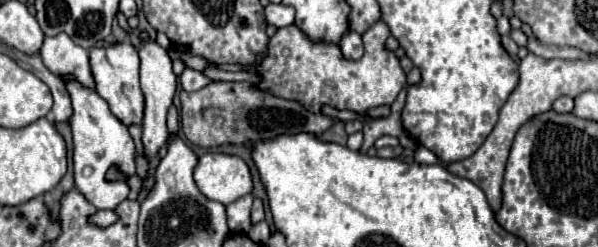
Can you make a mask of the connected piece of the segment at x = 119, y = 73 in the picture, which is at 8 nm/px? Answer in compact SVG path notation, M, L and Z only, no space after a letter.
M119 41L109 47L93 47L89 53L91 59L91 71L95 79L95 89L97 93L109 103L109 109L113 115L125 123L141 123L143 121L143 109L145 109L145 99L139 87L139 55L137 49L129 41Z

